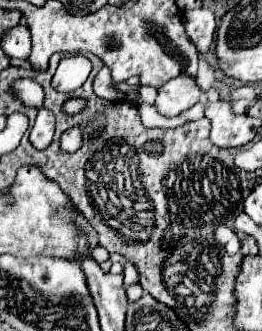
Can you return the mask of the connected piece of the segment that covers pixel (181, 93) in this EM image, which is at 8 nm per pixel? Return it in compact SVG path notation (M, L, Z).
M181 74L159 88L155 108L163 116L179 116L181 112L185 112L193 104L197 104L201 94L203 94L203 90L195 82L195 78L189 74Z

